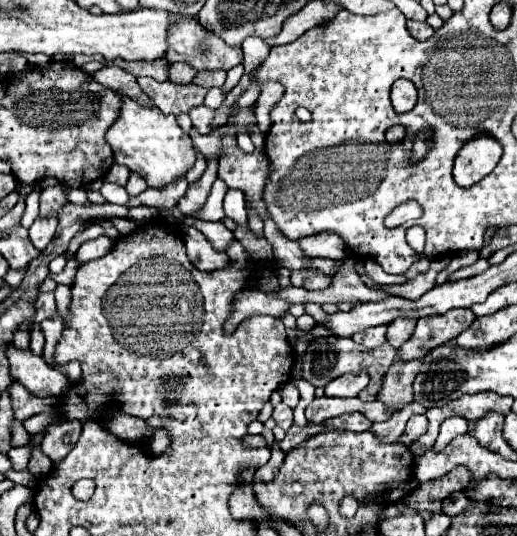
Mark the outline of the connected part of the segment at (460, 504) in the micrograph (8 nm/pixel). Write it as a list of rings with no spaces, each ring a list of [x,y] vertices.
[[[453,493],[451,497],[453,497],[453,503],[451,503],[451,505],[443,505],[443,511],[445,511],[447,515],[451,515],[451,517],[461,515],[461,513],[467,511],[471,505],[477,503],[477,501],[471,501],[469,497],[465,497],[465,493]]]

